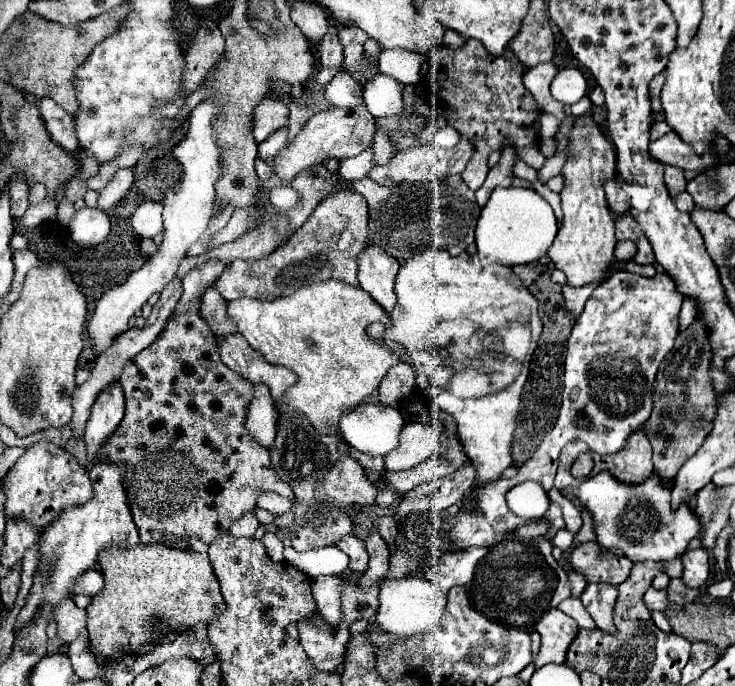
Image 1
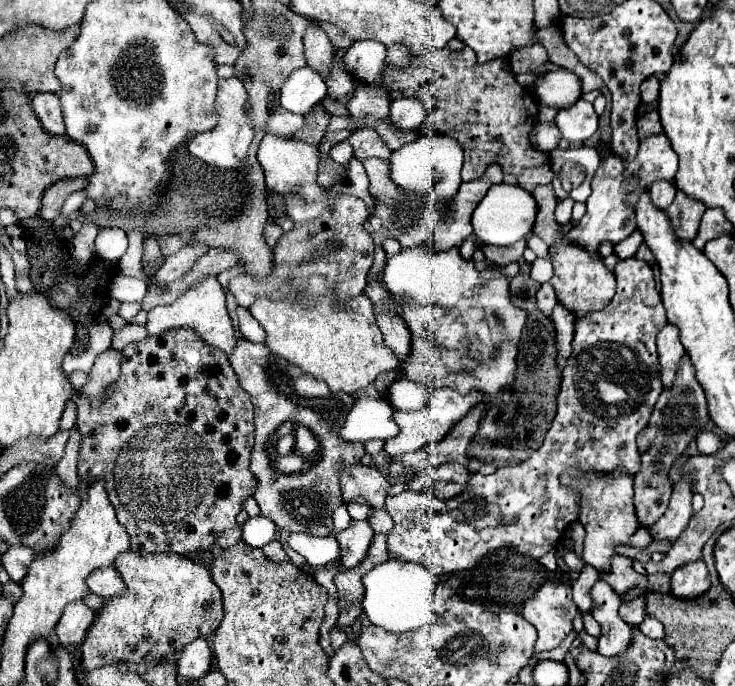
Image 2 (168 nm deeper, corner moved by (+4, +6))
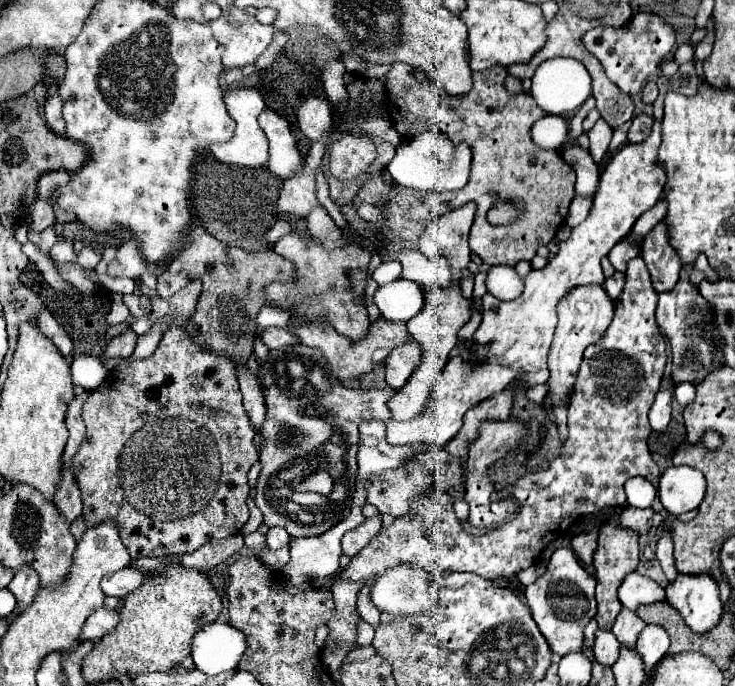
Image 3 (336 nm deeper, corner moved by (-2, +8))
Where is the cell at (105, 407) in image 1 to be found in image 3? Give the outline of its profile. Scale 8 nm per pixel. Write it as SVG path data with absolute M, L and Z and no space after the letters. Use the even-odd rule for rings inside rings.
M128 326L122 334L114 336L108 342L108 346L104 350L104 358L128 358L134 352L136 340L138 340L138 334Z

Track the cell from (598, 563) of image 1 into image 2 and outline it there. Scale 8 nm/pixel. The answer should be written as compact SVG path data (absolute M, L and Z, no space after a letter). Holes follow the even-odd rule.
M612 556L610 572L600 572L600 580L608 582L618 594L626 594L634 584L648 586L648 576L638 574L632 568L632 558L628 556Z

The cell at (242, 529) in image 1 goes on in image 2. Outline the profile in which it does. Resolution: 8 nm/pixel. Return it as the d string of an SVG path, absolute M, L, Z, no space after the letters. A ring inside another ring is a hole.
M236 524L234 528L228 528L226 532L222 532L222 536L218 538L218 546L220 548L228 548L228 546L236 544L240 538L242 538L242 526Z

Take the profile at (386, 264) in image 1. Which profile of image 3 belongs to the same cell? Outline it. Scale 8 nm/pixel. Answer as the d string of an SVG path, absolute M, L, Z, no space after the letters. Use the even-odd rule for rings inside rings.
M410 340L408 344L398 346L398 350L390 352L390 356L386 358L386 382L390 388L400 390L410 374L414 372L414 366L418 366L418 358L420 358L420 350L418 344L414 340Z

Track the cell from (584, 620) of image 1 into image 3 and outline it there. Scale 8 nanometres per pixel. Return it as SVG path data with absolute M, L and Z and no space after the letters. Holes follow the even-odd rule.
M596 632L596 642L594 642L594 660L602 666L614 666L618 660L618 640L614 638L612 632Z

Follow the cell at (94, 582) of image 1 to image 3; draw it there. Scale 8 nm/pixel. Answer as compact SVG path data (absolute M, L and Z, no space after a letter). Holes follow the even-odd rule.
M122 568L110 576L106 576L102 580L102 590L108 596L116 596L116 598L124 598L128 596L132 590L136 590L142 582L146 580L146 574L138 568Z

